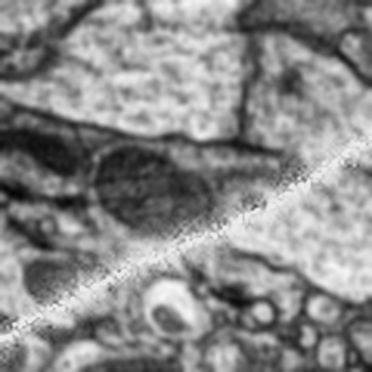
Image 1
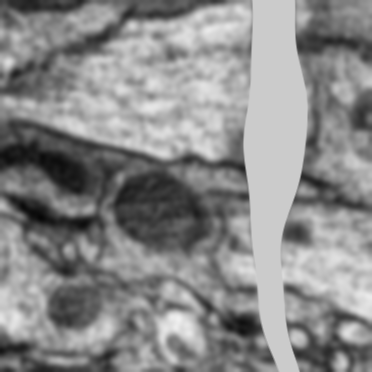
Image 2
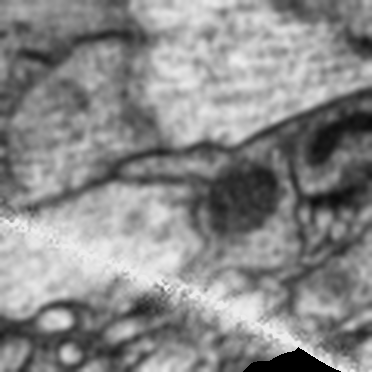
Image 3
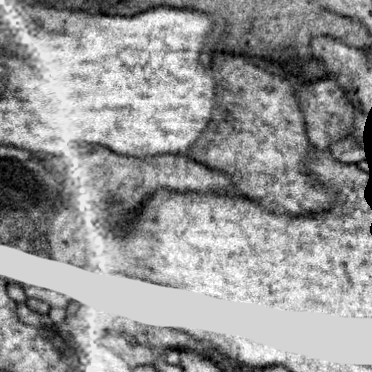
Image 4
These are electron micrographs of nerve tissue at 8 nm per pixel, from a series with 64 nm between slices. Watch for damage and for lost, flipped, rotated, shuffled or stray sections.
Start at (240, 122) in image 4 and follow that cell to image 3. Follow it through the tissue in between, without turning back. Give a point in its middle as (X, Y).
(70, 132)

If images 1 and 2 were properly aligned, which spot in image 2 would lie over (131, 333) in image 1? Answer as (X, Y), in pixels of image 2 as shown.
(148, 361)

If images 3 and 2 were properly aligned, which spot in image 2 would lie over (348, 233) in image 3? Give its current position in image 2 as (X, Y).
(60, 258)

